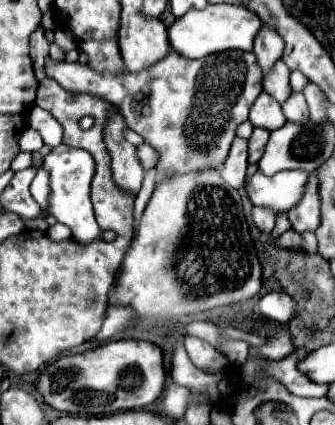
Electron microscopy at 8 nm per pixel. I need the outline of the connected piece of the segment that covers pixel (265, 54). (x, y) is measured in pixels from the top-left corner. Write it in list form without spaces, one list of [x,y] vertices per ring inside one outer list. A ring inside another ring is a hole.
[[[262,22],[262,28],[254,38],[254,54],[258,58],[258,66],[262,68],[264,74],[282,56],[282,50],[284,50],[284,40],[280,38],[280,34],[276,30],[272,30],[270,24]]]

